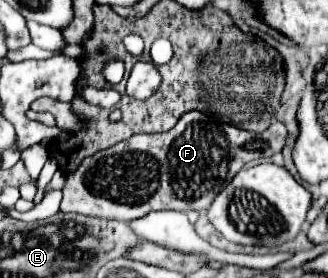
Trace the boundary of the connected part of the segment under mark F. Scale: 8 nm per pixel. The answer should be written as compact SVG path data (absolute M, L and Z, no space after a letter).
M189 112L179 118L179 122L169 132L155 134L135 134L103 152L97 152L79 166L75 174L69 174L63 186L63 212L79 212L109 220L135 220L147 216L155 210L207 210L209 202L233 180L233 176L249 162L257 158L267 158L281 152L287 138L287 130L281 122L273 122L263 134L245 132L237 126L219 122L201 112Z

